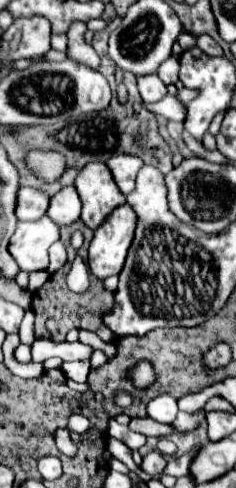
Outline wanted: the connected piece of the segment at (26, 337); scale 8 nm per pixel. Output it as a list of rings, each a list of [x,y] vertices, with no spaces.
[[[27,311],[23,321],[21,321],[21,327],[19,327],[19,339],[21,343],[25,345],[31,345],[35,341],[35,331],[33,331],[33,311]]]

